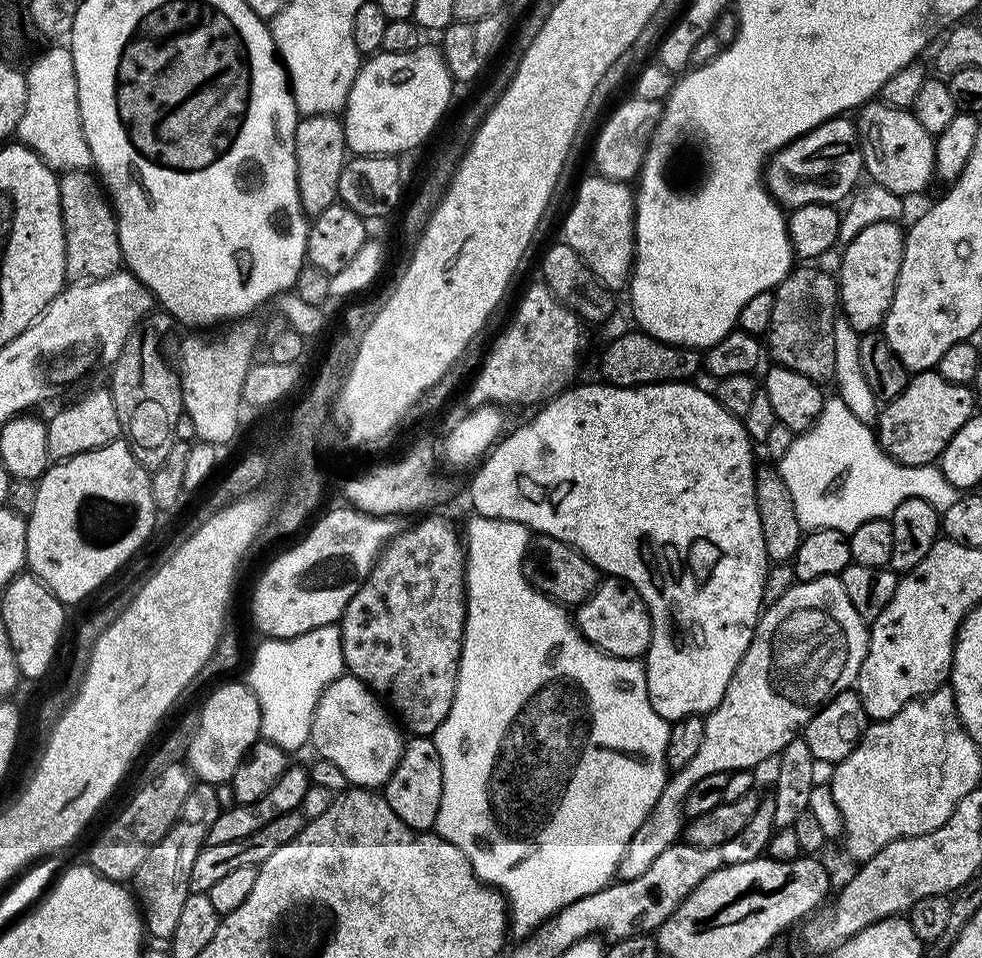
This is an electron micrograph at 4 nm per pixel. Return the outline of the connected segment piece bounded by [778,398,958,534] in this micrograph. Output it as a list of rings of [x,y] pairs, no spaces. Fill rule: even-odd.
[[[838,398],[825,399],[824,409],[818,419],[808,427],[807,432],[799,433],[790,442],[790,450],[786,450],[786,454],[778,462],[778,471],[780,477],[786,482],[786,490],[790,490],[790,498],[794,498],[794,510],[798,510],[798,522],[801,529],[811,530],[813,528],[836,528],[840,532],[852,533],[858,526],[862,526],[862,522],[870,522],[871,520],[882,520],[891,517],[894,510],[898,510],[898,506],[902,506],[902,502],[906,502],[906,498],[922,498],[922,502],[930,502],[930,506],[934,506],[937,510],[943,510],[954,506],[958,490],[953,484],[946,479],[940,472],[936,464],[924,464],[922,466],[906,466],[898,463],[893,456],[888,455],[883,448],[880,447],[880,441],[873,429],[867,424],[863,424],[858,418],[854,418],[854,414],[850,414],[850,409],[846,406],[846,402],[842,402]]]

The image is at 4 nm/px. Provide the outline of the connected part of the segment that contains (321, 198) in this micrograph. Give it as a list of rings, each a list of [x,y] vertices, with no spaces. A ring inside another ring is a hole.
[[[301,115],[294,130],[294,158],[298,166],[300,204],[309,217],[322,214],[326,206],[337,203],[336,187],[342,178],[344,161],[349,159],[348,143],[344,140],[344,125],[339,115]]]

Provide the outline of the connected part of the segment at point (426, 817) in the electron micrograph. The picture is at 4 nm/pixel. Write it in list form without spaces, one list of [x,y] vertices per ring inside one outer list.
[[[412,736],[405,743],[394,774],[384,783],[382,795],[390,810],[416,832],[430,832],[436,827],[442,802],[442,758],[432,736]]]

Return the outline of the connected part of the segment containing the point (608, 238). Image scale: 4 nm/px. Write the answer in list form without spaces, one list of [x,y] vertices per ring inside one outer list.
[[[591,175],[576,192],[576,201],[564,220],[562,240],[584,259],[585,266],[607,288],[619,290],[629,283],[636,255],[636,197],[627,183]]]

